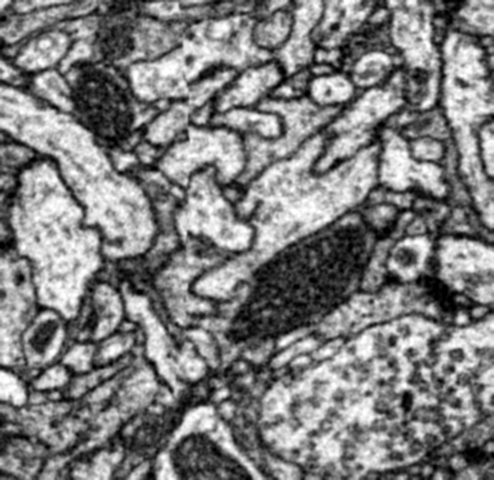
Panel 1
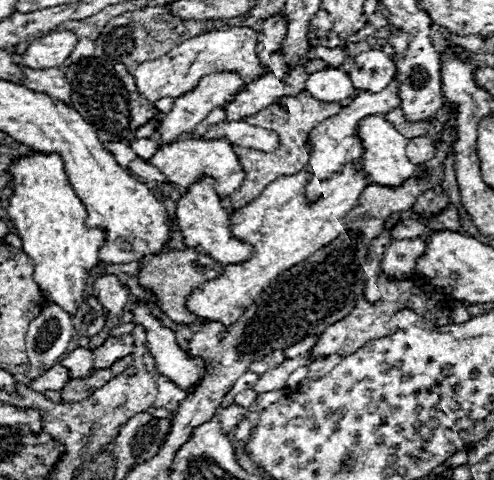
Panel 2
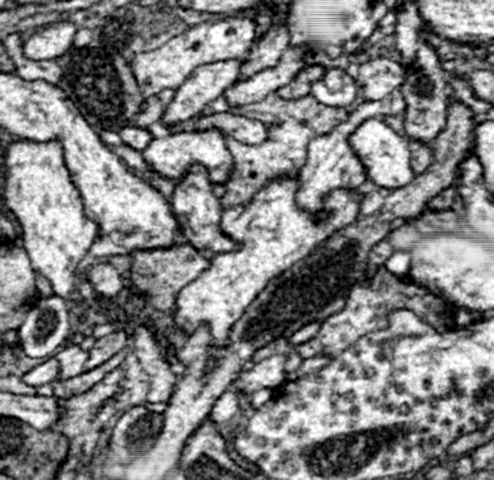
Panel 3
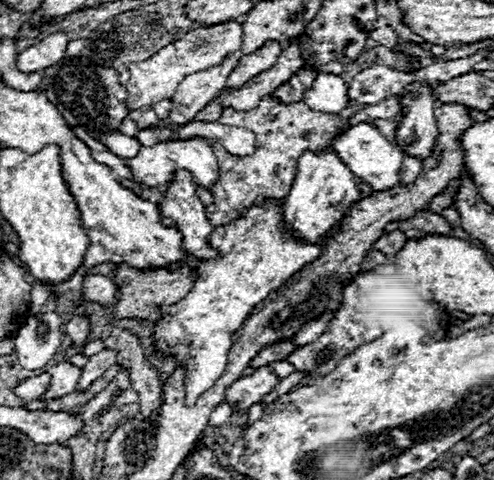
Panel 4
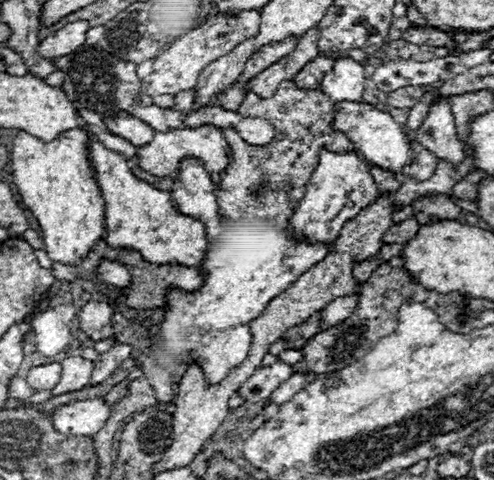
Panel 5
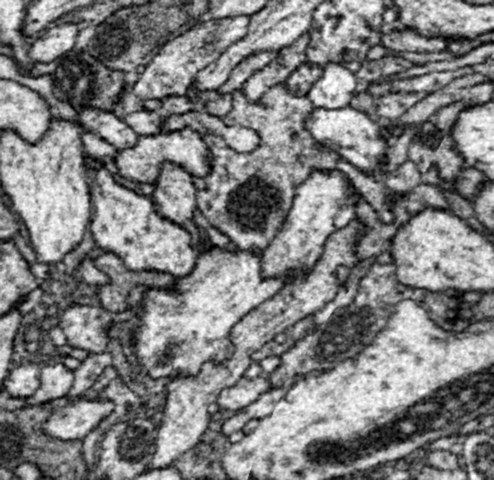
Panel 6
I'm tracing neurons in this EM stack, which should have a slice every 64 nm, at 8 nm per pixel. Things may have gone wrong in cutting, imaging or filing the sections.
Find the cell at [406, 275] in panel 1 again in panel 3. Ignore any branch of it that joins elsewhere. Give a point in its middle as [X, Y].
[399, 263]

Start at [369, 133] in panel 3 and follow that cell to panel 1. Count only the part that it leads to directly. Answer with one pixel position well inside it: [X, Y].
[397, 170]

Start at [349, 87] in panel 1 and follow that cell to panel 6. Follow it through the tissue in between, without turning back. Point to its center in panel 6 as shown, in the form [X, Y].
[335, 91]

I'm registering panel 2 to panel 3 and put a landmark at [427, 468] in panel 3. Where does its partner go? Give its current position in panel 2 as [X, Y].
[430, 475]

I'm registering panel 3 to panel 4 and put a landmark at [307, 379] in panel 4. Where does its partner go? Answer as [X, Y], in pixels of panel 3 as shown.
[311, 371]

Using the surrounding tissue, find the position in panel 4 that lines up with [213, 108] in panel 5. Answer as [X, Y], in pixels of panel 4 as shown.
[195, 118]

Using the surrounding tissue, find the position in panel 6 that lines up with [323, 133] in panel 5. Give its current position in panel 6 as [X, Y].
[310, 143]

